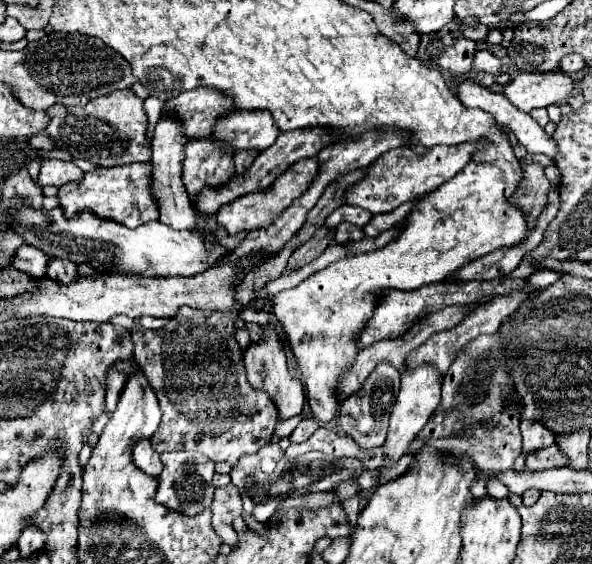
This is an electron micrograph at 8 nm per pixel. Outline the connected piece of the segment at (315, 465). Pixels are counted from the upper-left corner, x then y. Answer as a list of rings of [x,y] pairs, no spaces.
[[[270,442],[270,444],[266,444],[264,448],[260,448],[260,452],[252,454],[252,456],[242,456],[240,462],[232,468],[230,476],[232,476],[232,484],[234,484],[236,488],[240,488],[240,492],[242,492],[244,512],[250,514],[250,516],[254,516],[254,518],[268,520],[268,518],[274,514],[276,506],[278,506],[284,498],[288,498],[288,496],[302,496],[302,494],[306,494],[306,492],[310,492],[310,490],[318,490],[320,486],[326,484],[326,476],[328,476],[328,474],[334,474],[334,472],[336,472],[336,476],[332,476],[334,482],[332,482],[330,486],[336,486],[338,482],[348,480],[350,474],[358,474],[358,486],[360,486],[360,490],[368,492],[368,490],[374,488],[374,480],[376,480],[378,476],[382,476],[384,482],[394,480],[394,478],[398,478],[400,474],[404,474],[404,472],[408,470],[410,462],[412,462],[412,454],[404,456],[400,462],[396,462],[396,464],[392,464],[392,466],[388,466],[388,468],[368,470],[360,460],[354,460],[354,458],[336,460],[336,458],[326,456],[326,454],[322,454],[322,452],[310,452],[310,454],[304,454],[304,456],[296,458],[296,460],[286,460],[284,454],[280,452],[278,444]]]

